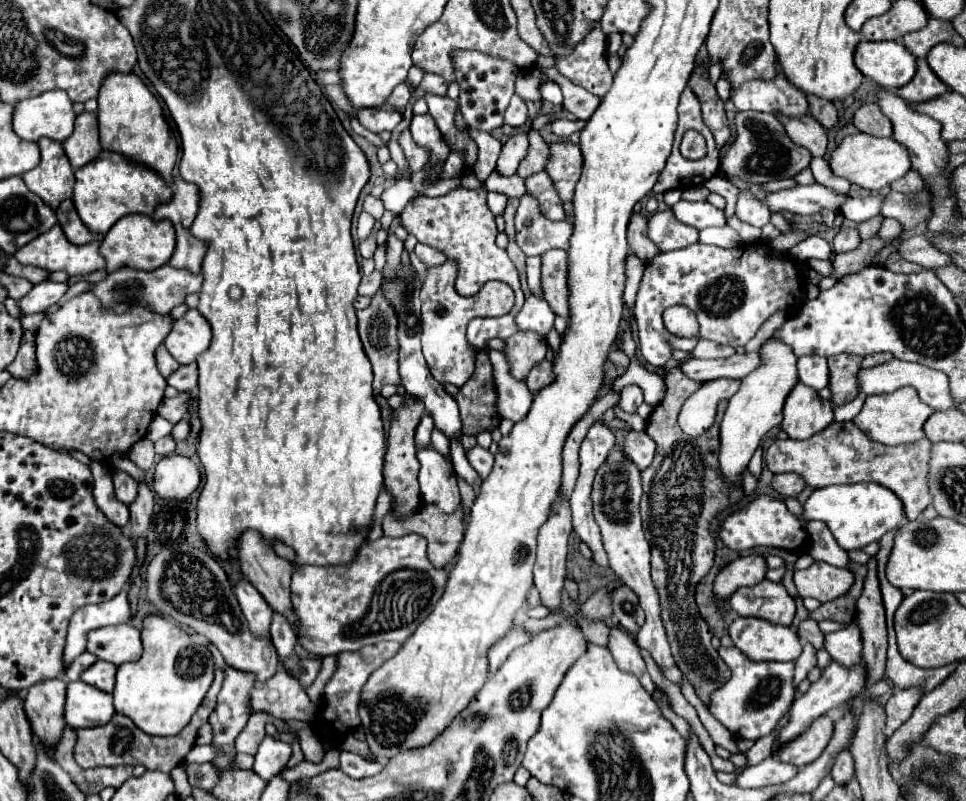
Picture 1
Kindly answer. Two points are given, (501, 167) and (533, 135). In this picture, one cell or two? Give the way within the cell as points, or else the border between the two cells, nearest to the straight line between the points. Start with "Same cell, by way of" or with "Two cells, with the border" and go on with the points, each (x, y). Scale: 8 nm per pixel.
Two cells, with the border (516, 174), (520, 161), (522, 161), (522, 159), (526, 157), (529, 149), (529, 139), (526, 130)

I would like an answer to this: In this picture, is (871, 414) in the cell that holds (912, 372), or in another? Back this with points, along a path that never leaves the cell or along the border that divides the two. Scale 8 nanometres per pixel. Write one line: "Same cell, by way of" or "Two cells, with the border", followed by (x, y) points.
Two cells, with the border (867, 396), (894, 393), (894, 391), (902, 387), (910, 386), (915, 389), (915, 392), (918, 392), (919, 400), (922, 400), (923, 404), (935, 410)

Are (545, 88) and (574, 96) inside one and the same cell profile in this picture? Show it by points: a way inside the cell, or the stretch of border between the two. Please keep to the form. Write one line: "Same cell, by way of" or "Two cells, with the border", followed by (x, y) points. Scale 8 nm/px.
Two cells, with the border (550, 80), (555, 81), (562, 90), (564, 100), (563, 105), (561, 106)

